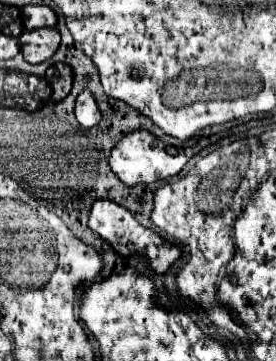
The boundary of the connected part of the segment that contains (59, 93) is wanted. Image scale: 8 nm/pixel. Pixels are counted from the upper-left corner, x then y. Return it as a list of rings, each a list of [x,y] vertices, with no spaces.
[[[55,63],[45,73],[47,83],[51,83],[51,101],[61,101],[69,95],[73,83],[73,71],[65,63]]]

